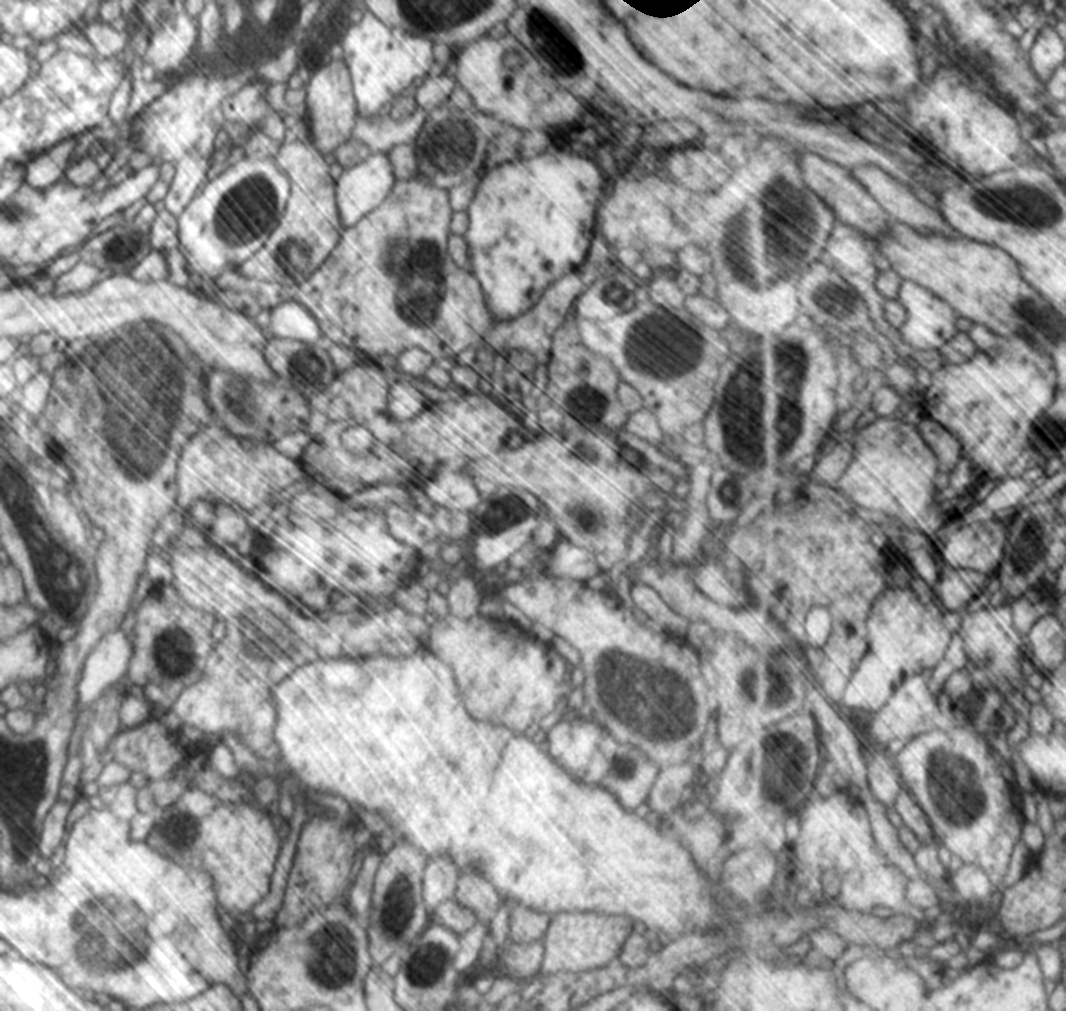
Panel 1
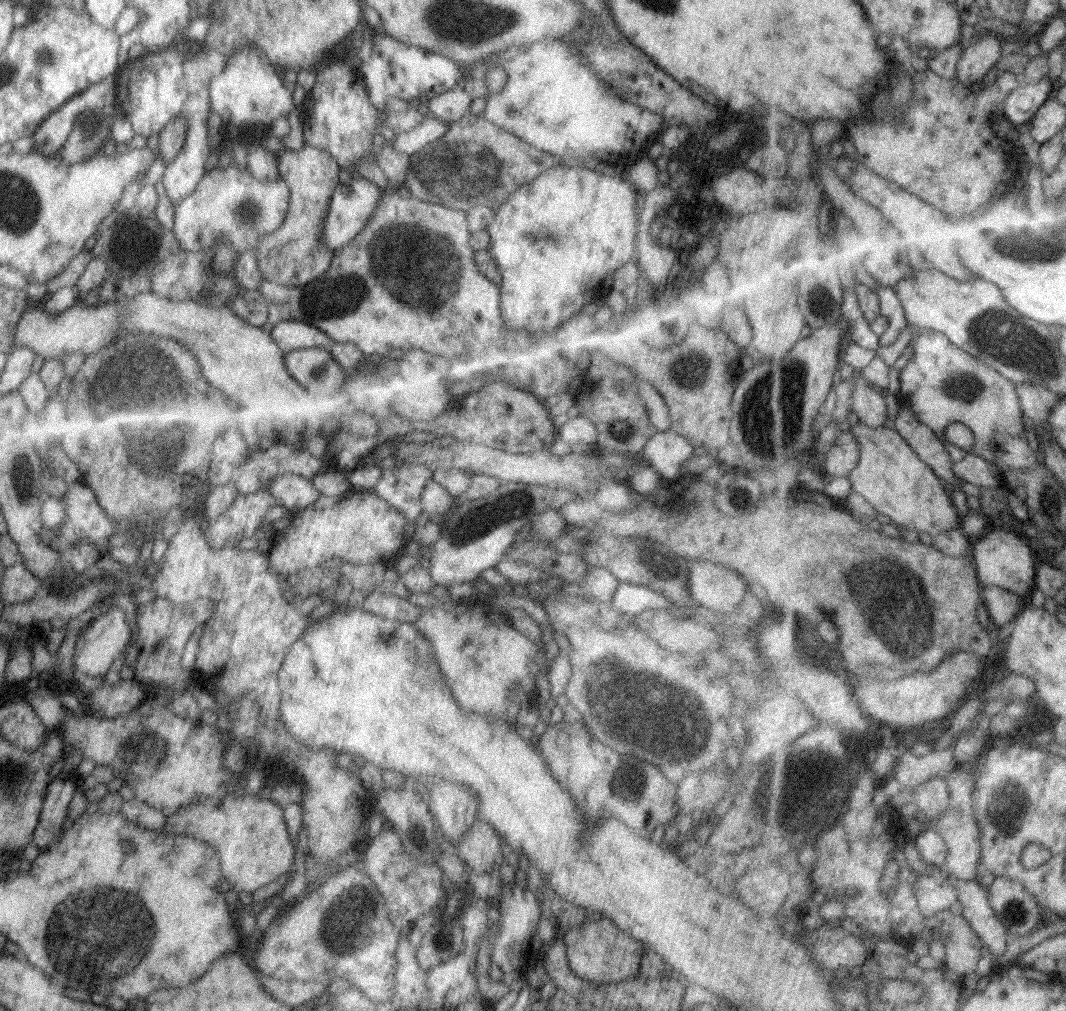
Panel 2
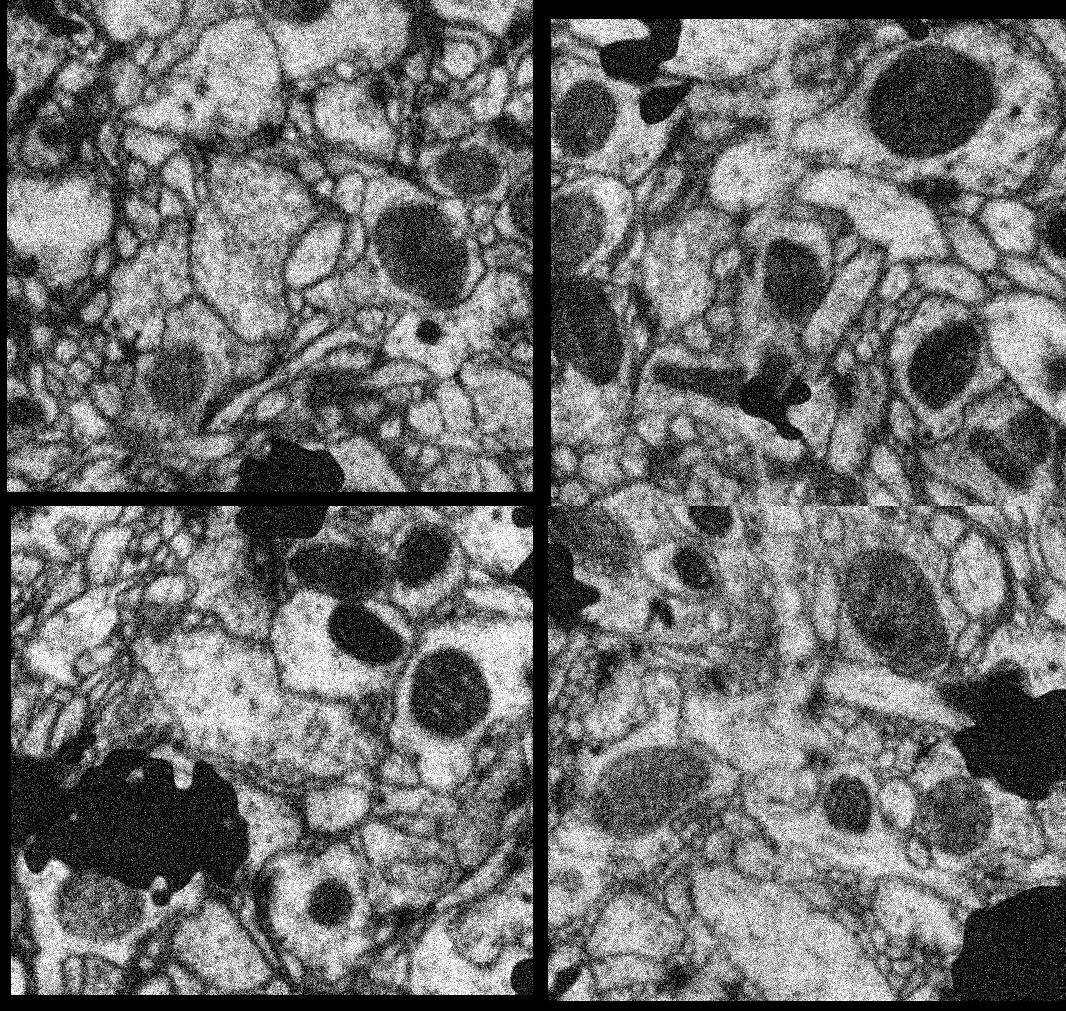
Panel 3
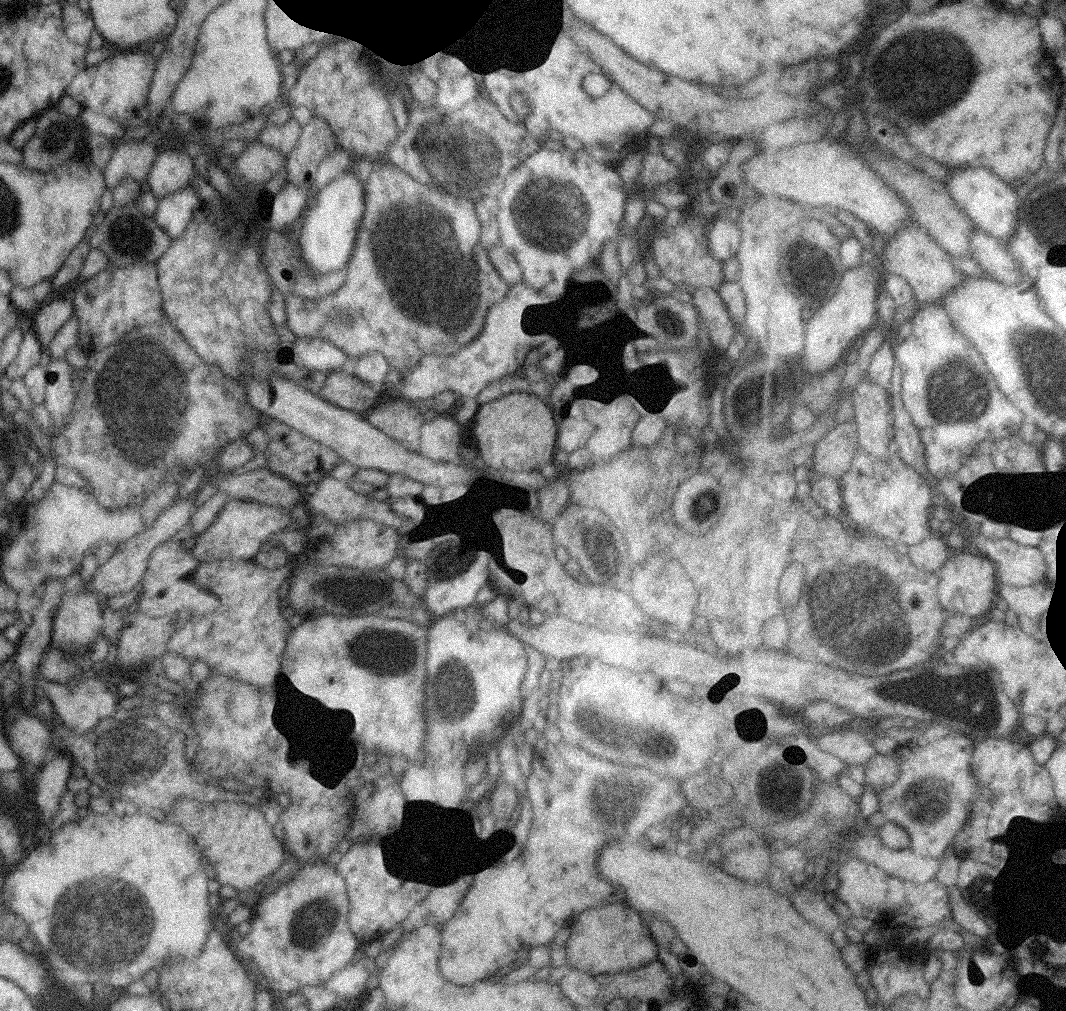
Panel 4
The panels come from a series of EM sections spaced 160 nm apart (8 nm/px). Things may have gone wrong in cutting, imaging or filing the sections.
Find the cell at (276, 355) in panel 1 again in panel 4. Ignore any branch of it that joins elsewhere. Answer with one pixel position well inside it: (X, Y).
(347, 392)

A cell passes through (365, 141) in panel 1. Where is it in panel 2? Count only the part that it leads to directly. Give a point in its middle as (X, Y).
(406, 143)

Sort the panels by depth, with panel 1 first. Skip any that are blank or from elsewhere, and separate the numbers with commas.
1, 2, 4, 3

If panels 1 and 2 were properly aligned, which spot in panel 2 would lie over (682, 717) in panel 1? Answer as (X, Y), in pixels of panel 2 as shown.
(688, 726)

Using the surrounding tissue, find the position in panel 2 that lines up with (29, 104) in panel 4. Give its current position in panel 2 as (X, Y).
(59, 98)

